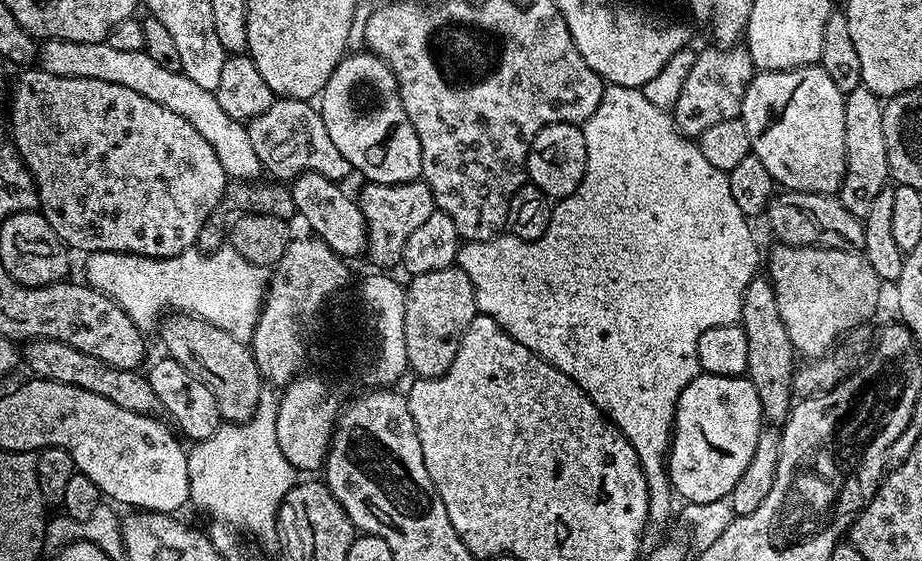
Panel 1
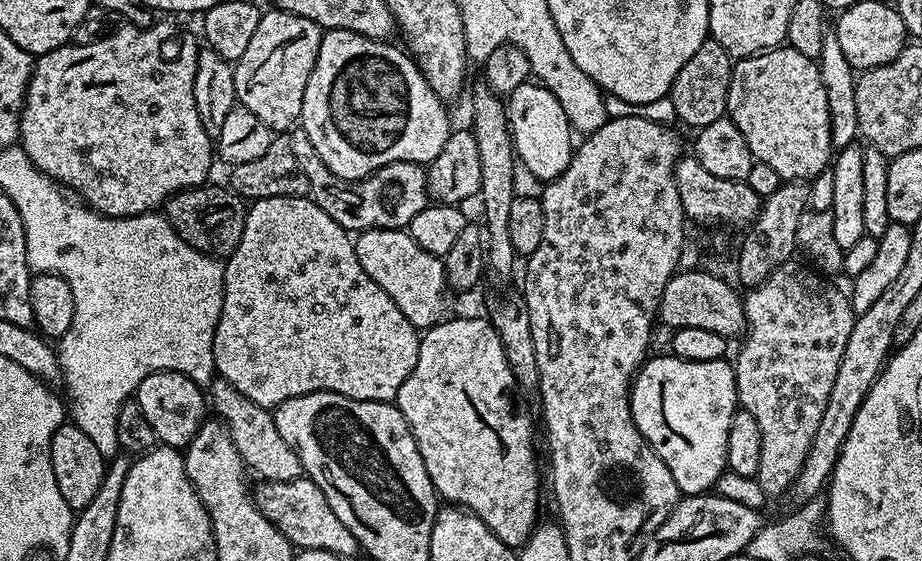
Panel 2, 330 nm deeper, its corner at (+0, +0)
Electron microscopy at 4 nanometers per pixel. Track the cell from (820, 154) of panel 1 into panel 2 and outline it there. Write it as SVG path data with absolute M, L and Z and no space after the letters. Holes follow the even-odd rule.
M781 46L737 59L728 91L727 115L736 123L738 130L742 130L742 138L746 138L753 157L759 163L778 170L781 181L811 182L823 172L829 171L834 160L830 134L830 102L826 102L826 86L822 82L819 63L806 54L798 54L798 50Z

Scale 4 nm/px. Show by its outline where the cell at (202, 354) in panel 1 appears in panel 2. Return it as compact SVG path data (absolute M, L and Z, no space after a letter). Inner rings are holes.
M219 378L213 379L206 396L210 401L211 411L213 408L217 412L213 413L218 417L220 423L225 424L228 428L228 433L238 454L244 459L245 469L251 470L253 473L256 471L261 476L259 479L264 482L269 480L290 482L301 479L304 471L302 462L298 458L298 454L294 454L294 450L290 450L290 446L282 438L282 434L278 434L276 417L269 409L246 398L246 394L239 392L230 382Z

